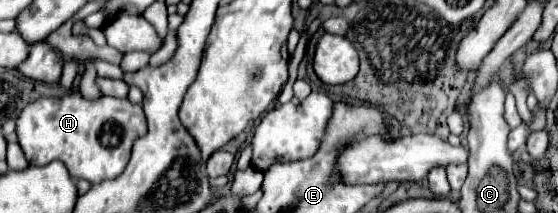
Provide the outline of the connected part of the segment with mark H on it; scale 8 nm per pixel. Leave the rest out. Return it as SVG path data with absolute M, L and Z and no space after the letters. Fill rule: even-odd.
M69 94L63 98L41 98L29 104L17 120L17 136L21 138L21 148L33 166L47 166L53 160L61 160L69 168L71 176L85 178L89 182L103 182L105 178L117 178L129 162L135 138L143 136L145 132L147 132L147 122L141 104L131 104L127 98L119 100L109 96L103 96L93 102L85 100L81 94ZM111 136L119 138L117 146L109 144Z

